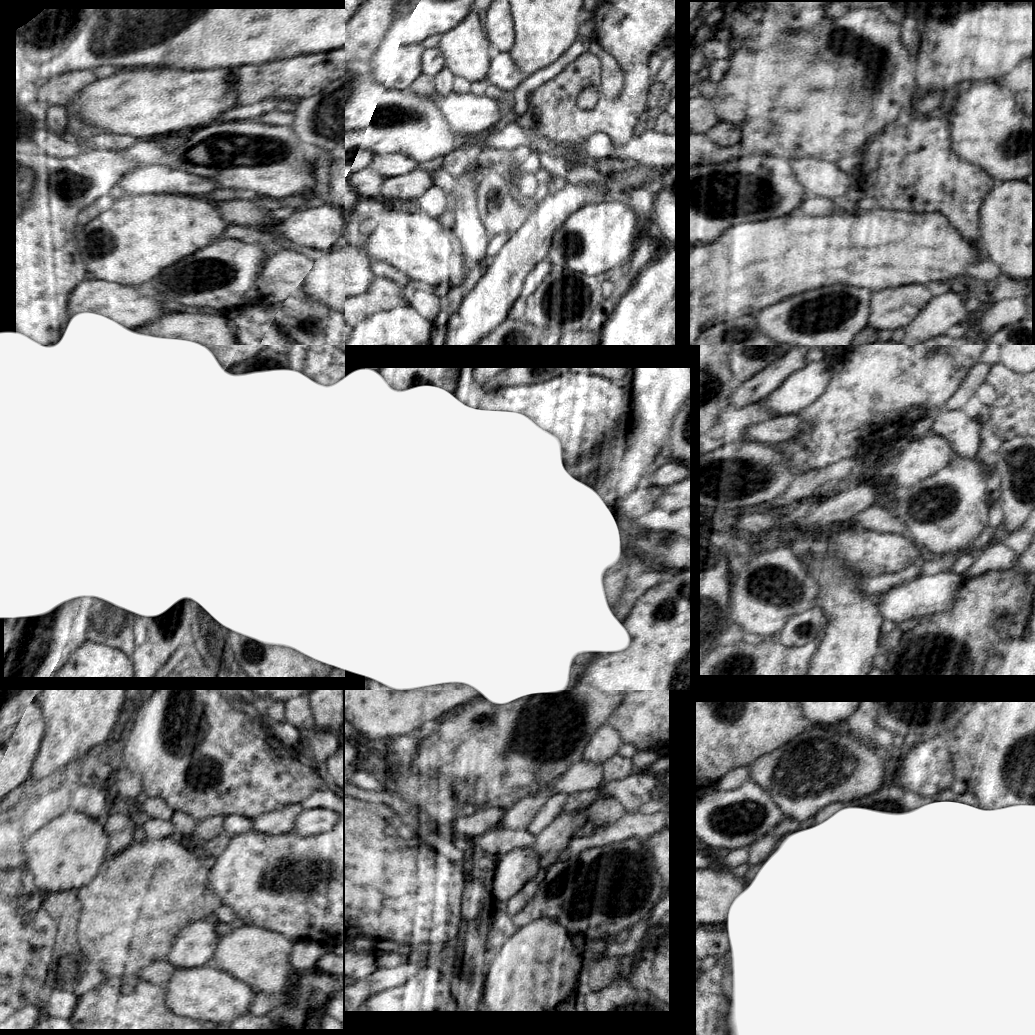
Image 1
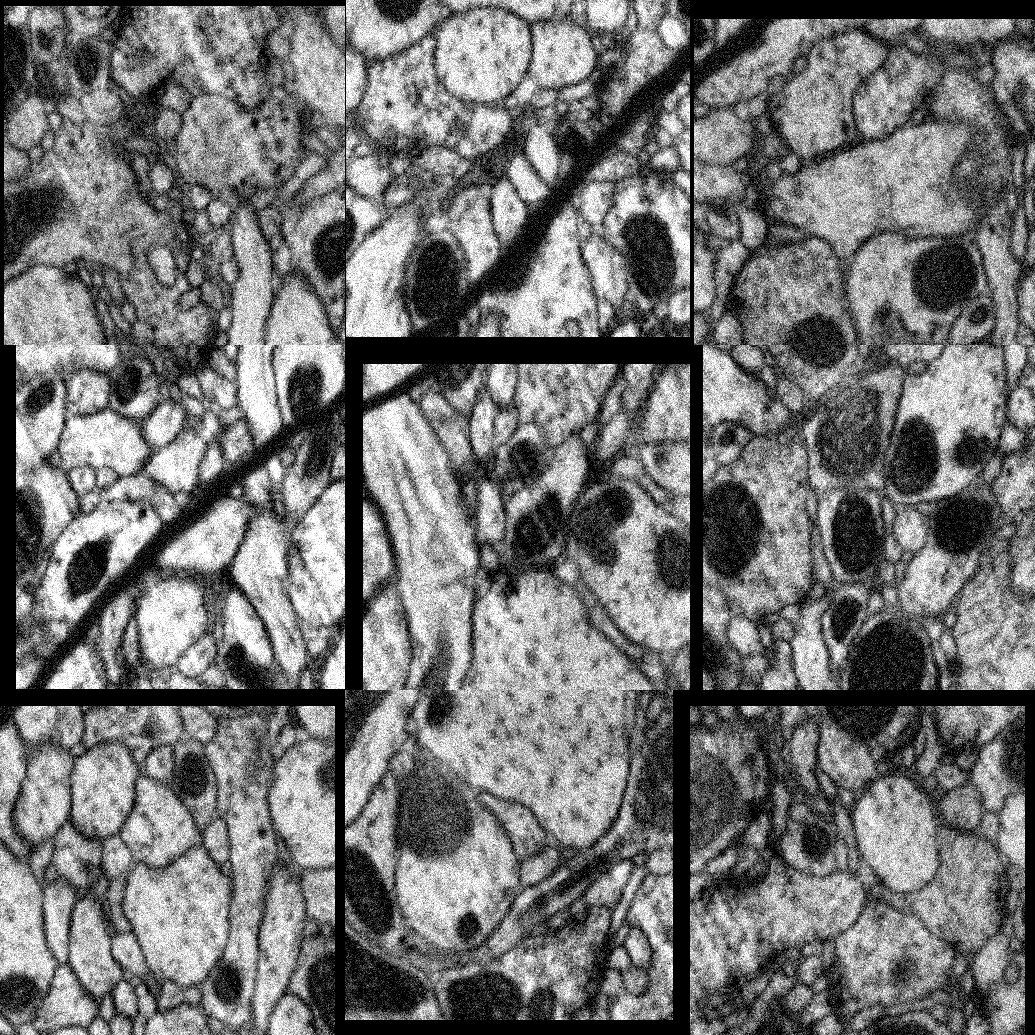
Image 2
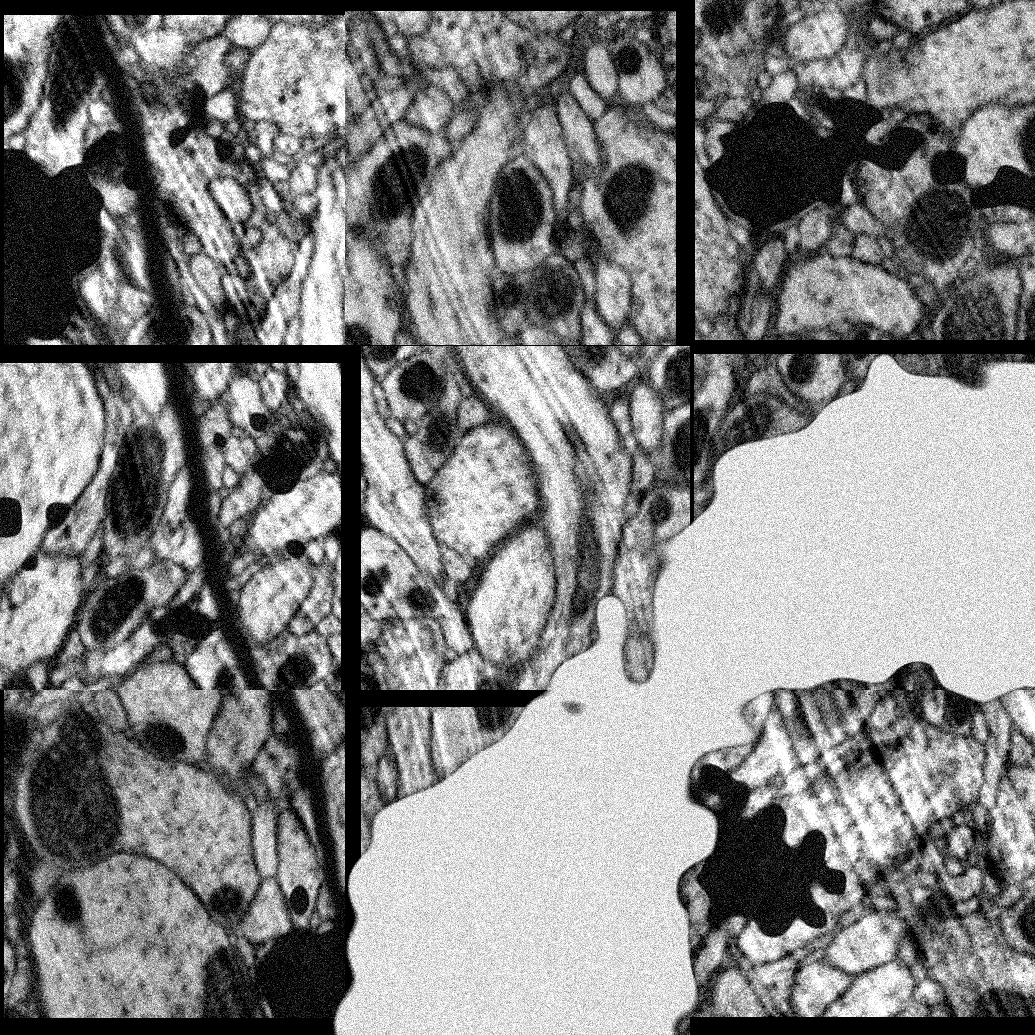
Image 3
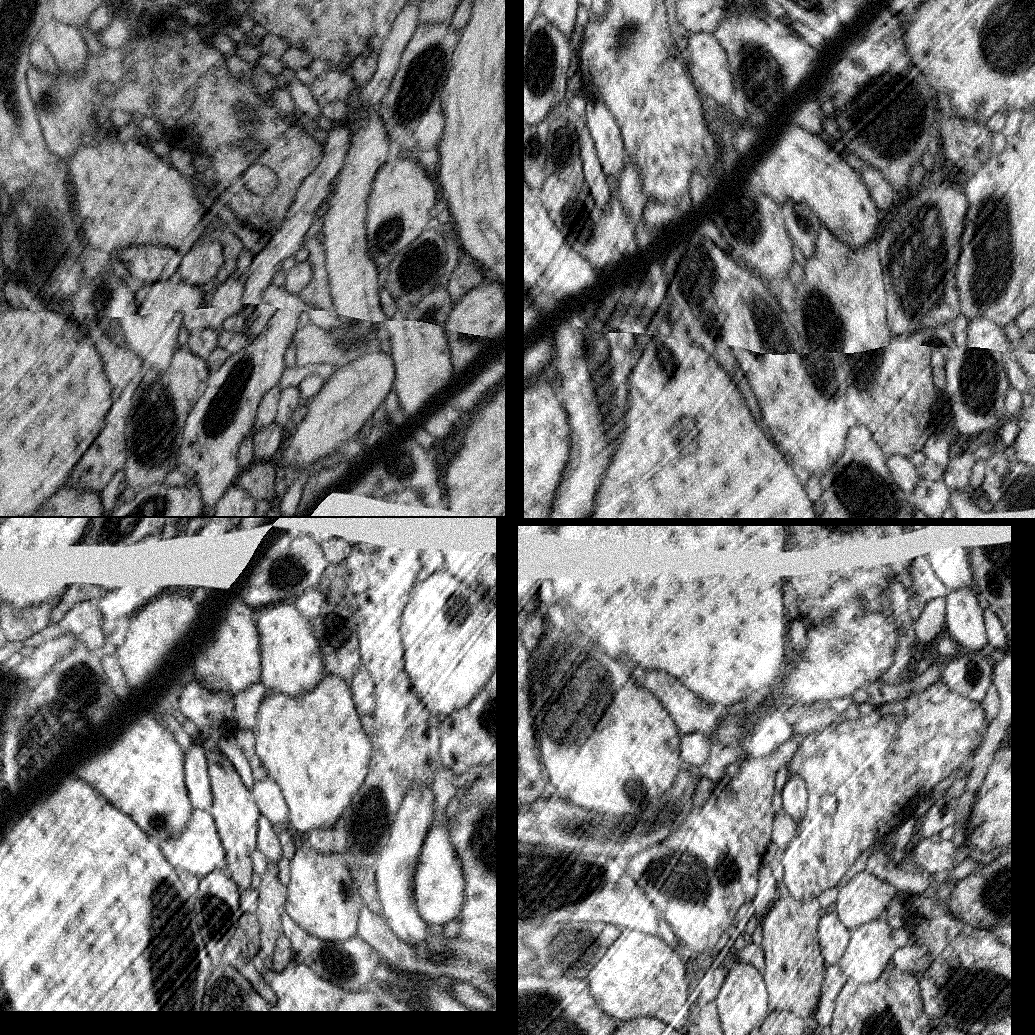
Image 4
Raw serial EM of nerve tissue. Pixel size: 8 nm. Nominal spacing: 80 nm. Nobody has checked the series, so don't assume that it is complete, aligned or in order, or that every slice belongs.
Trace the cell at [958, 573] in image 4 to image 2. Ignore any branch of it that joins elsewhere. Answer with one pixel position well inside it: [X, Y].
[811, 659]

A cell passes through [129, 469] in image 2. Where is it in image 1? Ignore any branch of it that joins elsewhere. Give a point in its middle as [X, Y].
[466, 51]

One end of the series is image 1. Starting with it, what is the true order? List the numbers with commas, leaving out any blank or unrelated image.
1, 4, 3, 2

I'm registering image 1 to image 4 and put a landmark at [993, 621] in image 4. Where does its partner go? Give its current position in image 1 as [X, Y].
[530, 891]

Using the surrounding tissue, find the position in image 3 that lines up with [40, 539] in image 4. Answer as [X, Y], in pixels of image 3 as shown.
[25, 650]

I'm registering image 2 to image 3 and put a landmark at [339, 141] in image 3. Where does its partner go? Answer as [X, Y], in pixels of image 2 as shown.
[259, 213]

